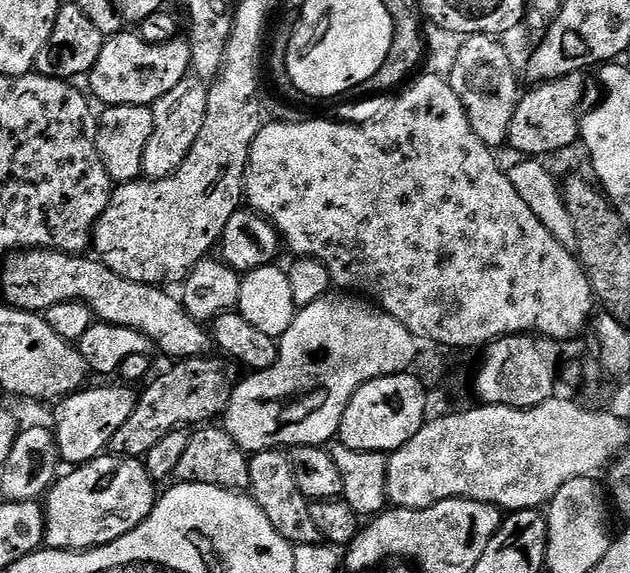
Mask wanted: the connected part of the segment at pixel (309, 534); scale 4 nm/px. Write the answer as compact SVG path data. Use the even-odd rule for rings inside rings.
M283 449L263 450L260 454L251 455L250 496L258 508L266 512L266 520L270 520L270 524L274 524L276 531L293 547L321 541L318 528L314 528L314 520L310 520L309 499L300 494L298 480L294 480L291 457Z

